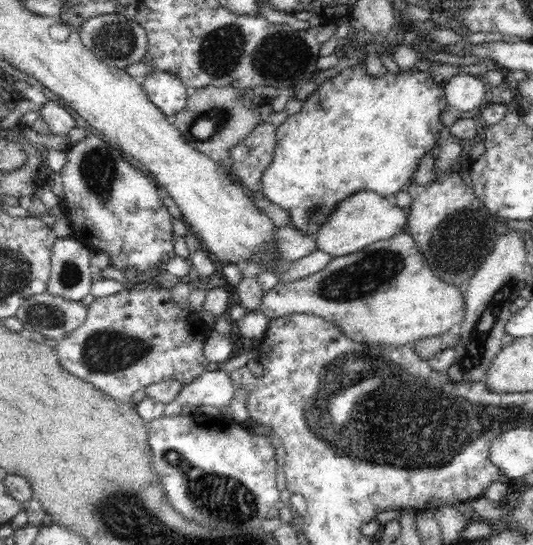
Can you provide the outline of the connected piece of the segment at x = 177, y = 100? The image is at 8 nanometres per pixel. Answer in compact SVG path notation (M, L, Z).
M157 70L146 75L140 85L157 109L161 110L169 119L186 105L188 88L181 83L176 74L168 70Z

